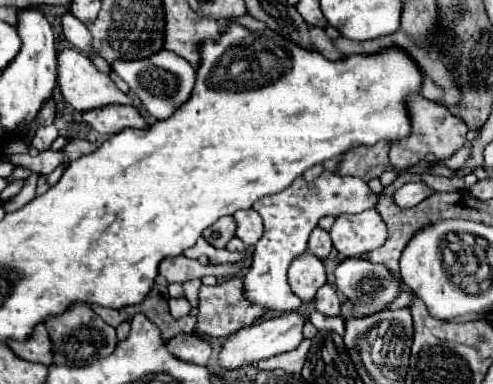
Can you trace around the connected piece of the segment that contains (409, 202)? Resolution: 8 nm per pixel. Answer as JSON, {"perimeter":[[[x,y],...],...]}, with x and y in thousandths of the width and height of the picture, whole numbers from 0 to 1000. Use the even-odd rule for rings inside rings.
{"perimeter":[[[822,477],[817,487],[801,492],[793,503],[801,534],[809,534],[813,544],[834,544],[842,534],[850,534],[862,513],[870,513],[878,503],[878,492],[870,482],[854,482],[854,477]]]}

